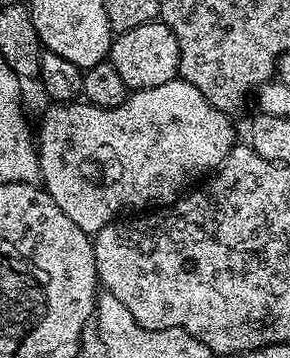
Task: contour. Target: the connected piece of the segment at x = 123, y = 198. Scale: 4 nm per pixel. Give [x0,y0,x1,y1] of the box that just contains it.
[36,79,236,235]

